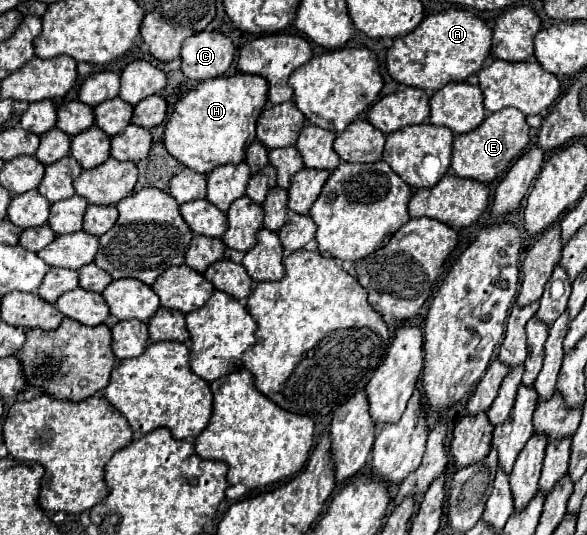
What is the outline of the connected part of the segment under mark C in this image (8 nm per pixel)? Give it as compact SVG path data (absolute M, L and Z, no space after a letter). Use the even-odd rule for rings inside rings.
M200 32L184 42L180 56L186 78L216 78L230 68L234 60L234 42L222 32Z

